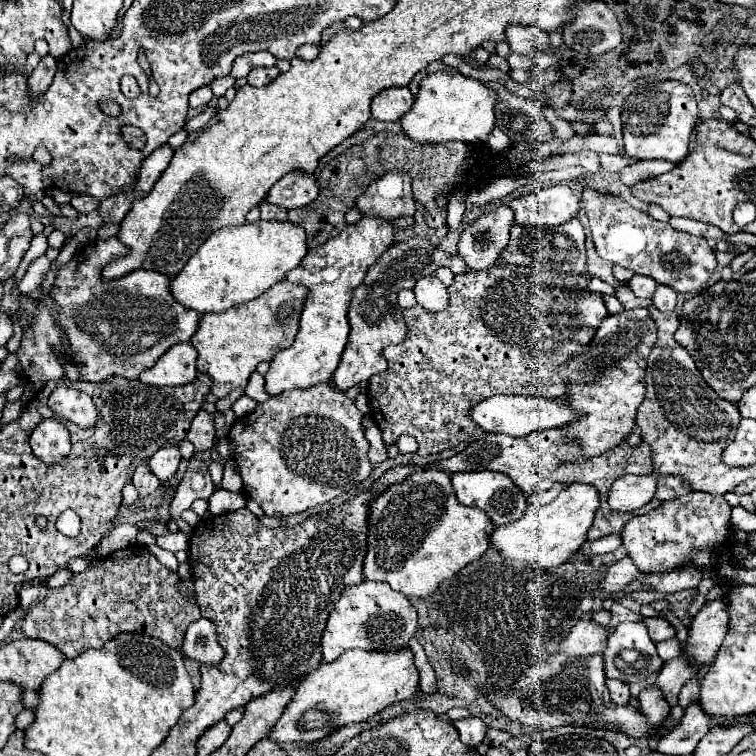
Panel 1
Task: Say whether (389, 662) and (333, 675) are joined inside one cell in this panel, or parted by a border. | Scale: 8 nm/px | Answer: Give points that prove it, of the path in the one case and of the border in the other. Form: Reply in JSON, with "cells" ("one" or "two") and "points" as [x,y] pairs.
{"cells":"one","points":[[379,672],[332,678]]}

